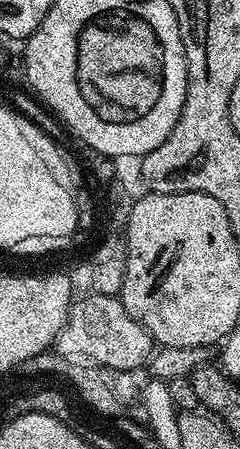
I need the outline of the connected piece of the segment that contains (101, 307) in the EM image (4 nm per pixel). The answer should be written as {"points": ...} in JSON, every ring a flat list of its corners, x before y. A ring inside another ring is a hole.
{"points":[[96,293,90,296,82,303,81,300,74,302,69,319,57,337,56,354,73,361,88,361,132,373,137,371,136,367,144,368,155,350,148,329,129,316,120,298]]}

